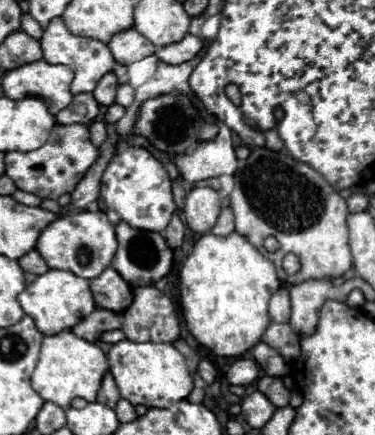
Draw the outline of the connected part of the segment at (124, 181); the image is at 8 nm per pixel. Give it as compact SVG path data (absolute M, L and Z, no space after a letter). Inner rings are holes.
M137 146L119 150L115 158L111 158L101 178L101 200L105 202L105 208L115 210L129 226L151 232L163 232L177 210L165 166L149 150Z

